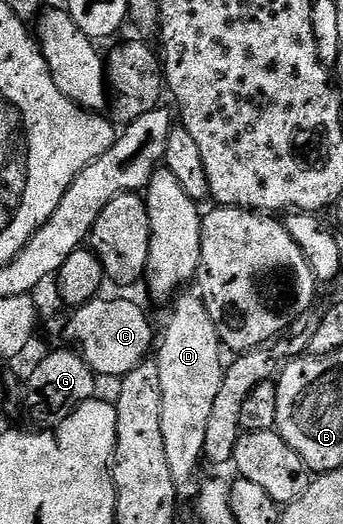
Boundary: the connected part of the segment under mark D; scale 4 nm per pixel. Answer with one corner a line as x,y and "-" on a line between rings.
181,293
174,301
174,312
164,334
160,340
156,361
160,368
161,388
161,427
163,429
164,452
168,461
168,468
172,473
172,484
176,487
178,499
181,503
189,503
198,497
199,478
196,472
202,464
205,429
208,428
209,413
212,412
213,401
220,390
225,374
224,361
222,362
222,345
219,334
212,318
208,315
207,306
203,304
197,294

